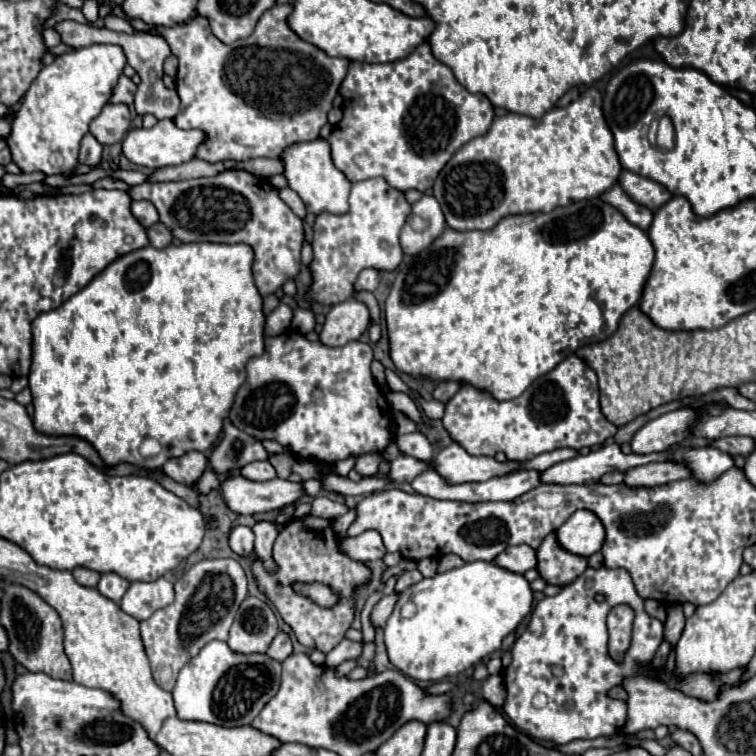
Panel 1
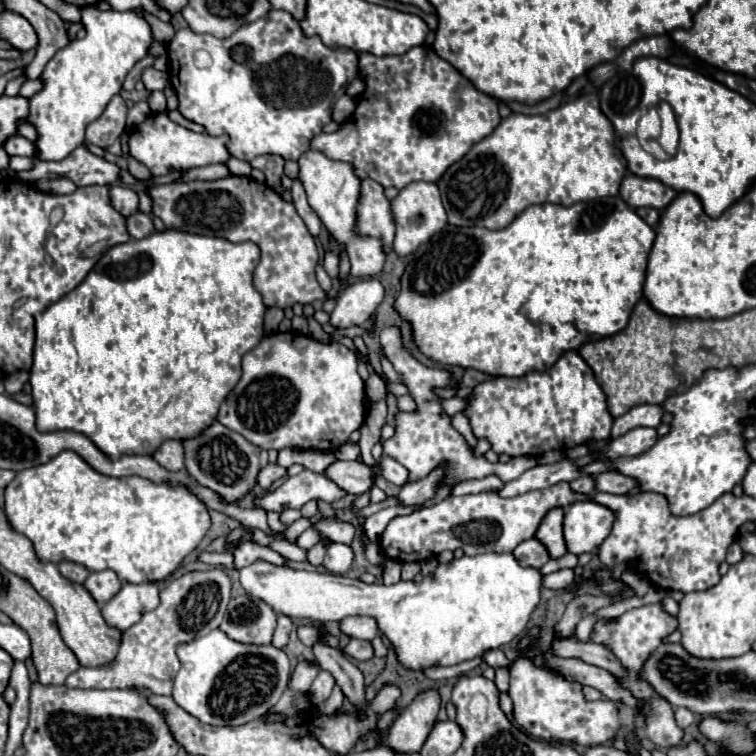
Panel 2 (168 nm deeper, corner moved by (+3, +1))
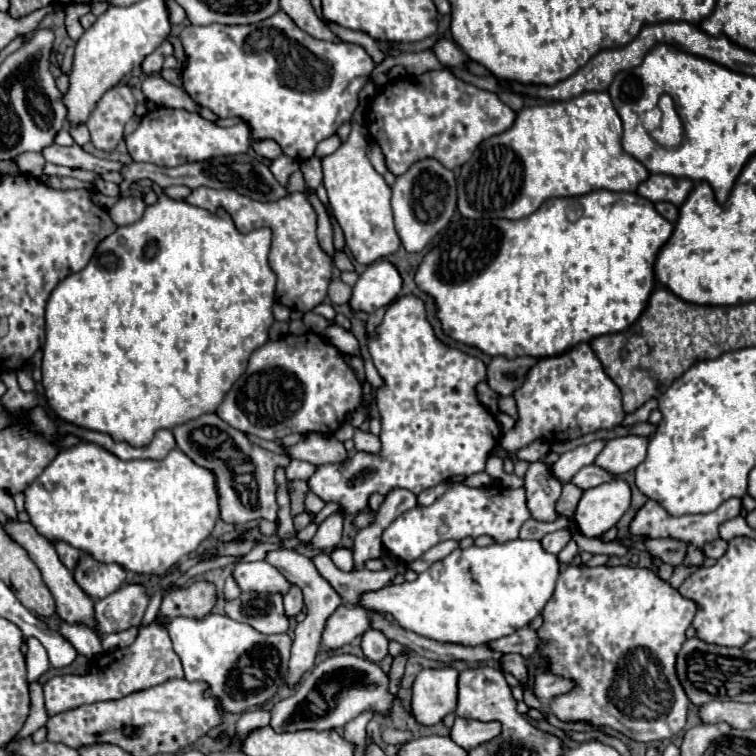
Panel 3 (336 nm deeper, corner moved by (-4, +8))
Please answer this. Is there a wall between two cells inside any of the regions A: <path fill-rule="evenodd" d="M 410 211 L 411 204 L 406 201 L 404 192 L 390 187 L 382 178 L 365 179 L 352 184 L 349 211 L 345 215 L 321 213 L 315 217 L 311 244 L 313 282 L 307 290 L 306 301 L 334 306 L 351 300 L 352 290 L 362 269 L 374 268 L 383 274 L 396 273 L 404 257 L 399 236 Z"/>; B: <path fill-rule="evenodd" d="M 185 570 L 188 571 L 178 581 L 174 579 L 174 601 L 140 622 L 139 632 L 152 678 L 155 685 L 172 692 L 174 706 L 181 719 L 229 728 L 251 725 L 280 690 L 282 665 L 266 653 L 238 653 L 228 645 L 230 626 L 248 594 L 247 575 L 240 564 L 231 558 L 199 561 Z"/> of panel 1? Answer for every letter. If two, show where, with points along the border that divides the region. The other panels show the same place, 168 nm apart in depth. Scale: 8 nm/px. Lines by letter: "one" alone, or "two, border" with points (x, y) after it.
A: one
B: two, border (226, 641), (219, 639), (210, 640), (177, 673), (171, 688), (172, 691)

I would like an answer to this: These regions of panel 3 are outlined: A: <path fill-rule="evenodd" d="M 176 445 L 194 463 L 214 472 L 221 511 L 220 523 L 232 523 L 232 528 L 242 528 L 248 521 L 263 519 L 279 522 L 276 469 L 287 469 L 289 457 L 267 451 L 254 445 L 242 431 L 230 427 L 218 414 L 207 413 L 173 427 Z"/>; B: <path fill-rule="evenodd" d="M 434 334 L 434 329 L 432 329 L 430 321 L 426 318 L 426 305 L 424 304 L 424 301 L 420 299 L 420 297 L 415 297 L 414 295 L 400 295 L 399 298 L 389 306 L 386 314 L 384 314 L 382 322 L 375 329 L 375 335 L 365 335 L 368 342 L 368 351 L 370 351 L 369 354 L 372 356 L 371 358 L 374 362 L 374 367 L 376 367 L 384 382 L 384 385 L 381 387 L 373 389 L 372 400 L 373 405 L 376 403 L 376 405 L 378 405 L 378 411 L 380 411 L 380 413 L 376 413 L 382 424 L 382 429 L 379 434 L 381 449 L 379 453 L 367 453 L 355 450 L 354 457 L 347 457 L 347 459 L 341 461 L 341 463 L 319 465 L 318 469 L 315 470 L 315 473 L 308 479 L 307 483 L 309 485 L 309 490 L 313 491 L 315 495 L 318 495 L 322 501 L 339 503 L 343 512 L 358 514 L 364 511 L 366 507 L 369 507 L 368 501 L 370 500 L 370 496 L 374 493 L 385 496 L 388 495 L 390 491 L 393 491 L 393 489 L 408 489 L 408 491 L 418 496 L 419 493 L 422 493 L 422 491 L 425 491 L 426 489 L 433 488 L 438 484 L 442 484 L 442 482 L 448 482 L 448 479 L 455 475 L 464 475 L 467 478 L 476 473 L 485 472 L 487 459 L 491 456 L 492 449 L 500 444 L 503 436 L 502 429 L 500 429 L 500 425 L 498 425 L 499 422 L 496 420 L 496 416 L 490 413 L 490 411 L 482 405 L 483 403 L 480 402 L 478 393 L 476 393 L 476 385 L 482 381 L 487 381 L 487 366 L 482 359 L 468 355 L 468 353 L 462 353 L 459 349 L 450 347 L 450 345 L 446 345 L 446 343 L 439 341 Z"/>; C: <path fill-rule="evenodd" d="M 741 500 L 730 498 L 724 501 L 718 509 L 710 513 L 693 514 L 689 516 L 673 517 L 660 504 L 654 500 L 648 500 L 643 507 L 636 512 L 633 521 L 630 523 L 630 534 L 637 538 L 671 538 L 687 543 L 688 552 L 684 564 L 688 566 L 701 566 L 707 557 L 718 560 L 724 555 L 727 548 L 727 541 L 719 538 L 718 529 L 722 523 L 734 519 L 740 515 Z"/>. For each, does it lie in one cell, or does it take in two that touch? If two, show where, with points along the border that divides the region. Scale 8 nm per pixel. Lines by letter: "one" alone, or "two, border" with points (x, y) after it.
A: one
B: one
C: two, border (718, 538), (709, 540), (701, 548), (701, 553), (706, 558)

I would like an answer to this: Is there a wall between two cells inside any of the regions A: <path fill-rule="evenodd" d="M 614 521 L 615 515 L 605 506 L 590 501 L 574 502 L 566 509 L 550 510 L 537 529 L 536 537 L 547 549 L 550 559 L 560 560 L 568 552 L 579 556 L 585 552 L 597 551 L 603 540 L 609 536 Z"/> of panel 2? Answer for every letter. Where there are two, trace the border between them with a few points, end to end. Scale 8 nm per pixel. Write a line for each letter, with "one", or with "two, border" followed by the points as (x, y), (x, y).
A: two, border (564, 509), (561, 526), (563, 539), (568, 551)

